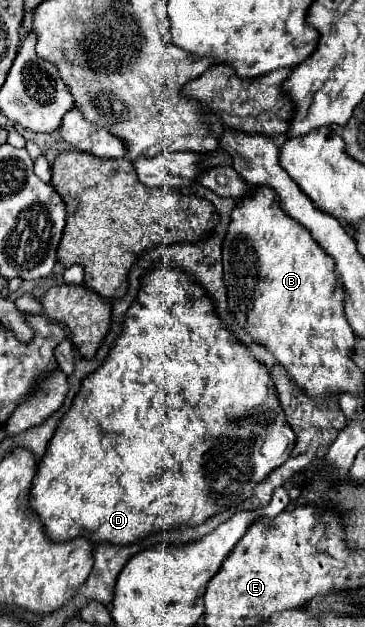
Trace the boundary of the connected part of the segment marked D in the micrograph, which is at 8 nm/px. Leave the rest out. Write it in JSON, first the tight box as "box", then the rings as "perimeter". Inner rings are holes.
{"box":[31,262,295,545],"perimeter":[[[158,262],[141,277],[141,287],[139,287],[137,299],[125,313],[123,331],[115,339],[113,347],[109,349],[105,363],[81,381],[81,389],[75,395],[71,409],[59,421],[57,431],[55,431],[53,439],[49,441],[47,453],[39,461],[37,475],[33,479],[31,507],[41,517],[49,539],[71,541],[73,537],[83,535],[83,537],[91,539],[93,543],[107,541],[107,543],[115,543],[115,545],[127,545],[127,543],[137,541],[139,537],[159,531],[159,529],[181,527],[181,525],[201,525],[211,515],[227,511],[229,507],[243,503],[247,497],[253,495],[253,489],[273,469],[277,469],[279,465],[283,465],[289,459],[293,445],[295,445],[295,433],[285,419],[285,413],[277,399],[277,389],[275,389],[273,377],[269,375],[269,371],[265,371],[265,365],[259,363],[255,359],[255,355],[247,347],[241,345],[241,341],[235,337],[235,333],[223,325],[221,317],[215,313],[215,303],[209,299],[209,295],[205,295],[205,291],[201,291],[201,287],[197,287],[197,283],[193,283],[193,279],[189,279],[189,275],[185,275],[185,271],[177,266]],[[281,425],[283,425],[283,435],[287,439],[293,439],[293,443],[289,443],[283,457],[267,459],[261,455],[261,445],[273,429],[281,431]]]}

